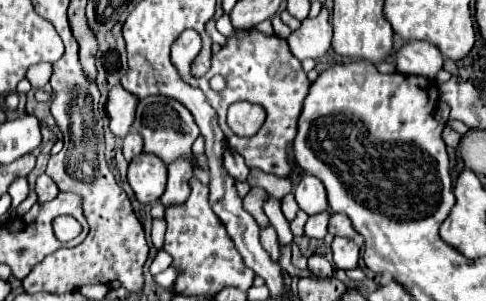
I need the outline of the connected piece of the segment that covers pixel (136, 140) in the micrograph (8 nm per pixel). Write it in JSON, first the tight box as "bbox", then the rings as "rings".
{"bbox":[124,132,144,160],"rings":[[[130,132],[124,136],[124,158],[126,160],[132,160],[134,156],[138,156],[142,148],[144,148],[144,142],[140,140],[138,132]]]}

